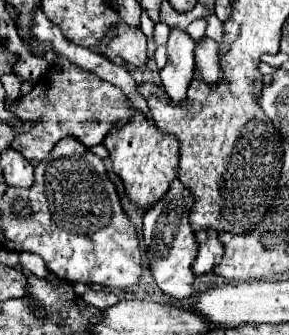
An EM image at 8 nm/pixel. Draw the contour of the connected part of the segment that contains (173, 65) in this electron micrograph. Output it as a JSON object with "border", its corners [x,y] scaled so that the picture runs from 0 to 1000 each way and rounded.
{"border":[[[592,81],[578,122],[578,194],[557,206],[557,254],[599,301],[633,301],[668,236],[675,122],[619,81]]]}

